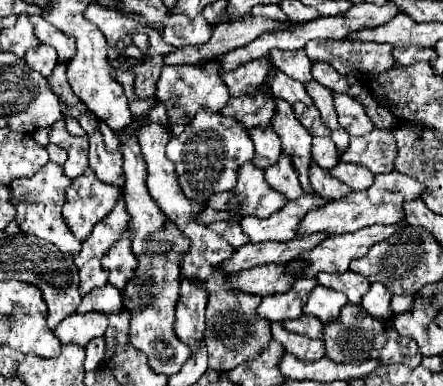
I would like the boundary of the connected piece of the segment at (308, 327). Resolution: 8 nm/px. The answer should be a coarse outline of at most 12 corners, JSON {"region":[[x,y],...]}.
{"region":[[316,317],[284,321],[292,333],[322,339],[324,323]]}

